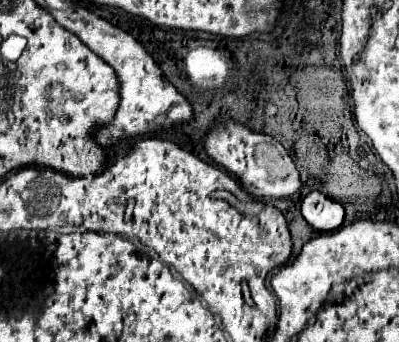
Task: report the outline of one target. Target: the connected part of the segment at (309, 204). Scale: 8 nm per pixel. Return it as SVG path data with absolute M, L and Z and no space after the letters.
M310 191L302 199L302 217L318 231L334 231L344 221L344 207L320 191Z

